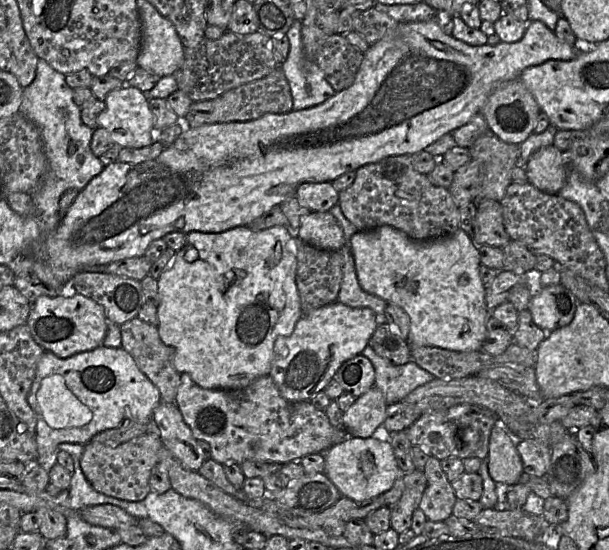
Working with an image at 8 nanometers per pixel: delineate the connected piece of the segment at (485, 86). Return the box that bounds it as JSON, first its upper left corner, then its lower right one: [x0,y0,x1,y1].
[32,17,578,285]

